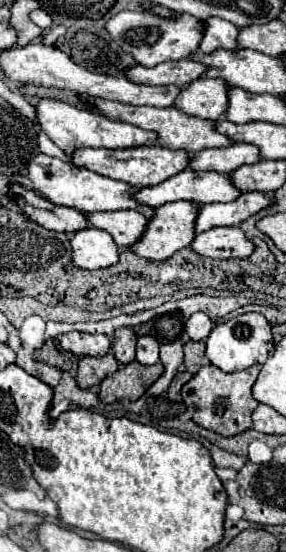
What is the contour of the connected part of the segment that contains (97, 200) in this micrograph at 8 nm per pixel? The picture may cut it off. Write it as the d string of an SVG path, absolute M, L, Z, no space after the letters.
M39 154L29 162L27 178L33 182L35 190L43 192L43 196L49 202L59 204L59 206L77 208L77 210L81 210L85 214L109 212L109 210L137 210L137 212L145 214L147 218L153 218L155 208L141 206L141 202L137 202L137 198L133 198L133 194L137 194L137 188L133 188L133 186L129 186L127 182L121 182L121 180L99 176L97 172L91 172L87 168L73 166L71 162L51 158L47 154Z

